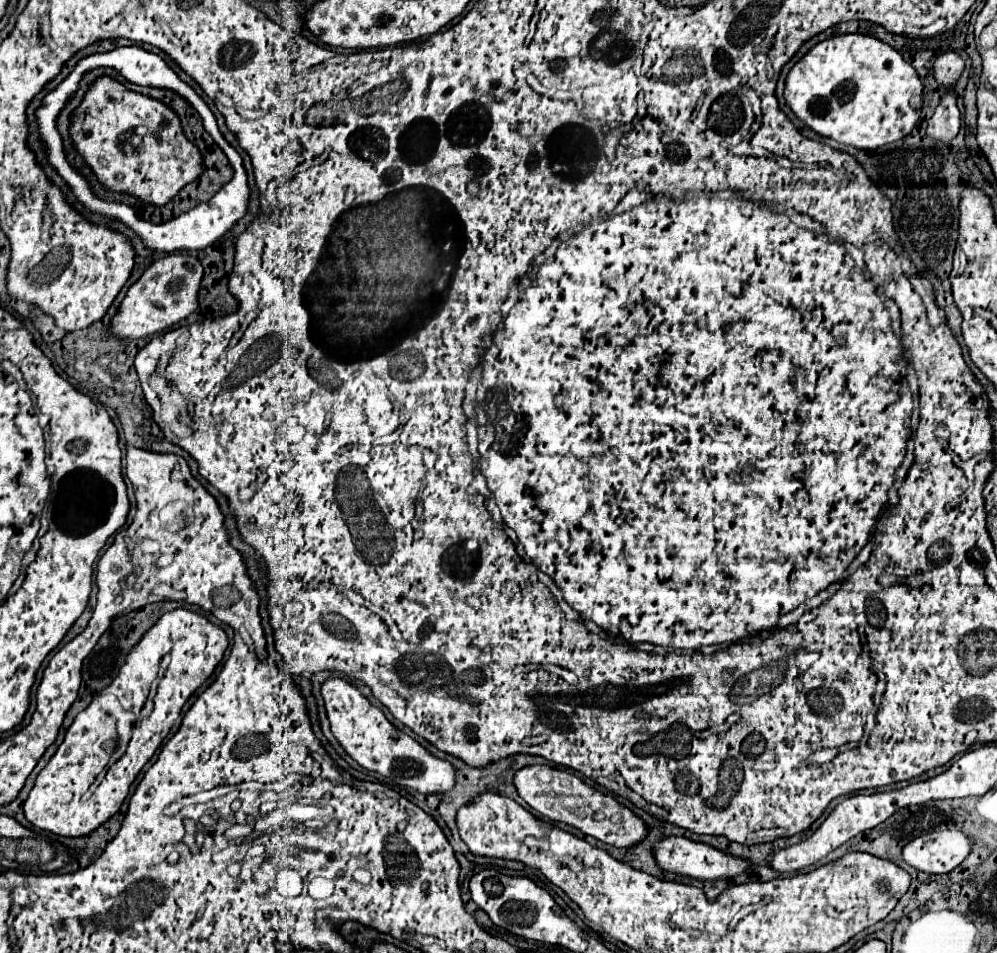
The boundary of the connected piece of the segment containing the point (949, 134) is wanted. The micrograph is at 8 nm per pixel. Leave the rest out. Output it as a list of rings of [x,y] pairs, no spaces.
[[[947,92],[929,120],[927,134],[947,144],[957,136],[959,128],[961,128],[961,112],[957,108],[957,98],[951,92]]]

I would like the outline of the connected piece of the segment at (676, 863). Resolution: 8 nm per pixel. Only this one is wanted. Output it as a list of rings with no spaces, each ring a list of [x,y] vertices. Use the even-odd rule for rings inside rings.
[[[671,836],[671,838],[663,838],[655,850],[655,860],[657,864],[663,868],[663,870],[669,870],[673,874],[683,874],[683,876],[691,876],[691,878],[697,878],[697,880],[717,880],[717,878],[733,878],[735,874],[741,874],[749,868],[749,862],[741,860],[741,858],[733,858],[725,852],[719,852],[715,850],[713,846],[707,846],[707,844],[701,844],[701,842],[693,842],[693,840],[687,840],[687,838],[677,838],[677,836]]]

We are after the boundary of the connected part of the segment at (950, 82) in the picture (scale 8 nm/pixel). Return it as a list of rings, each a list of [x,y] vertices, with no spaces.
[[[943,52],[933,64],[934,76],[938,83],[952,87],[964,70],[963,58],[955,52]]]

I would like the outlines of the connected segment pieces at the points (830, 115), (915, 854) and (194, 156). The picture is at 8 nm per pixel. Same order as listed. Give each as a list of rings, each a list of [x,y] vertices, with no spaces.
[[[843,34],[823,40],[793,66],[785,82],[785,100],[807,126],[811,126],[821,136],[855,146],[859,150],[877,150],[911,134],[921,116],[919,104],[913,106],[913,100],[919,100],[921,96],[923,84],[915,68],[905,62],[897,50],[865,34]]]
[[[945,830],[915,838],[913,844],[904,846],[902,857],[907,864],[927,874],[949,874],[969,856],[971,848],[973,842],[967,834],[961,830]]]
[[[99,78],[87,92],[83,100],[87,114],[75,112],[71,118],[71,138],[79,154],[85,158],[85,162],[91,166],[91,170],[97,174],[99,182],[105,184],[109,190],[127,192],[147,204],[163,206],[167,204],[185,184],[193,182],[203,168],[201,154],[197,146],[193,146],[181,132],[179,116],[165,106],[159,100],[147,98],[143,94],[135,94],[127,90],[123,84],[119,84],[113,78]]]

